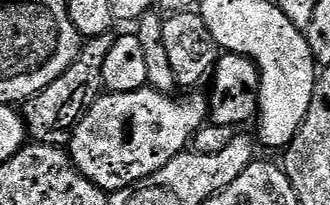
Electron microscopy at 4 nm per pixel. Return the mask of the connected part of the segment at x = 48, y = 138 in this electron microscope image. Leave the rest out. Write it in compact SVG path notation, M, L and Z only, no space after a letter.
M111 33L87 39L70 68L66 68L66 72L62 72L62 76L58 76L58 80L51 82L45 90L23 103L22 117L26 134L33 143L61 148L71 143L77 124L84 119L86 112L104 90L102 64L106 64L106 55L110 53L110 48L114 48L115 43L116 38Z

